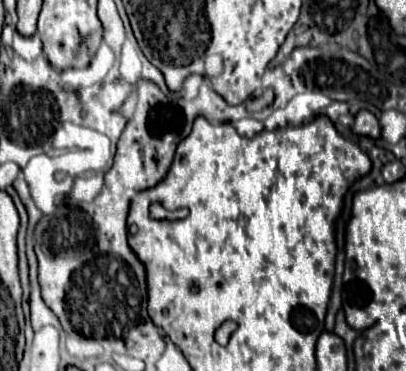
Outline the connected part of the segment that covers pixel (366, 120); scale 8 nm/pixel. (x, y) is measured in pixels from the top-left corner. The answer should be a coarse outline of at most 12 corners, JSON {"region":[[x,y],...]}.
{"region":[[365,109],[355,115],[351,131],[377,139],[377,117]]}

